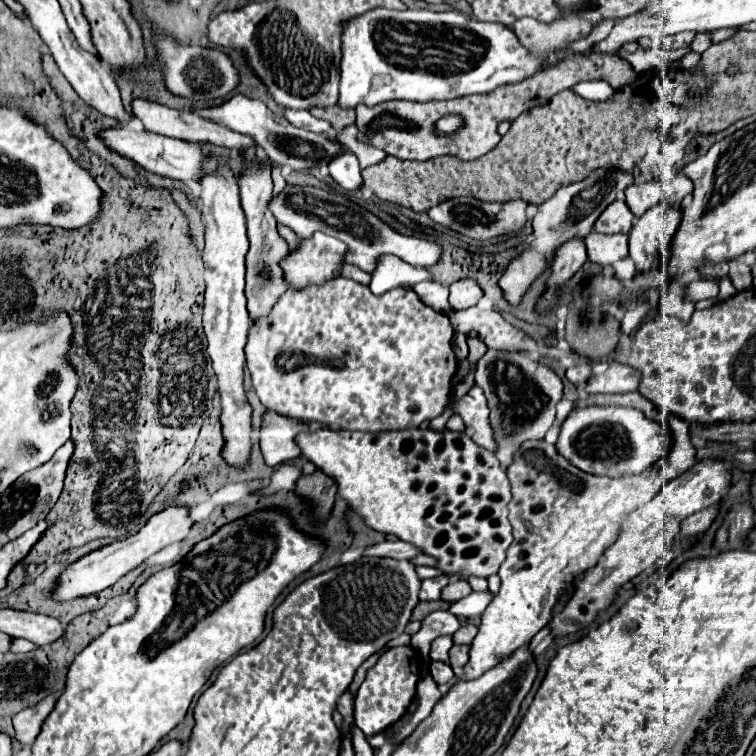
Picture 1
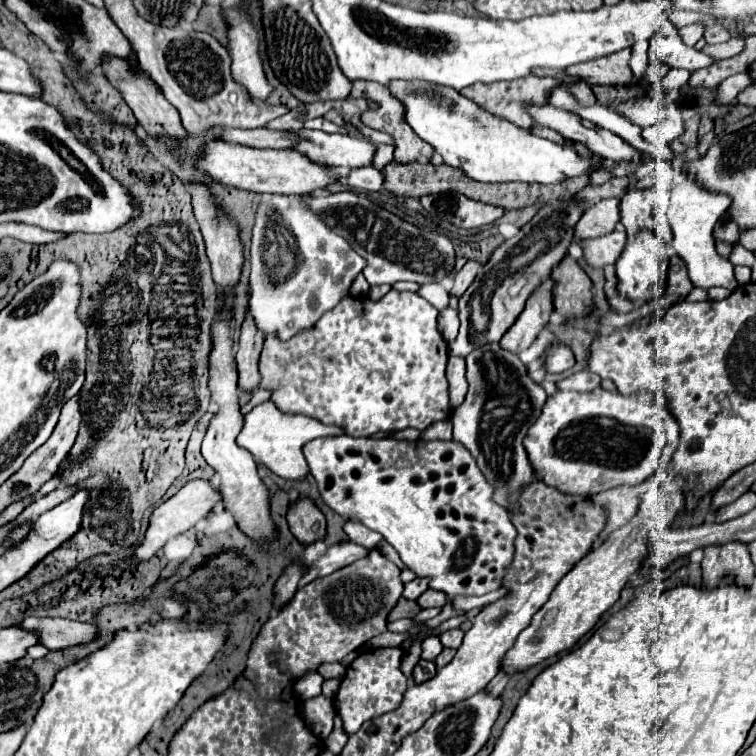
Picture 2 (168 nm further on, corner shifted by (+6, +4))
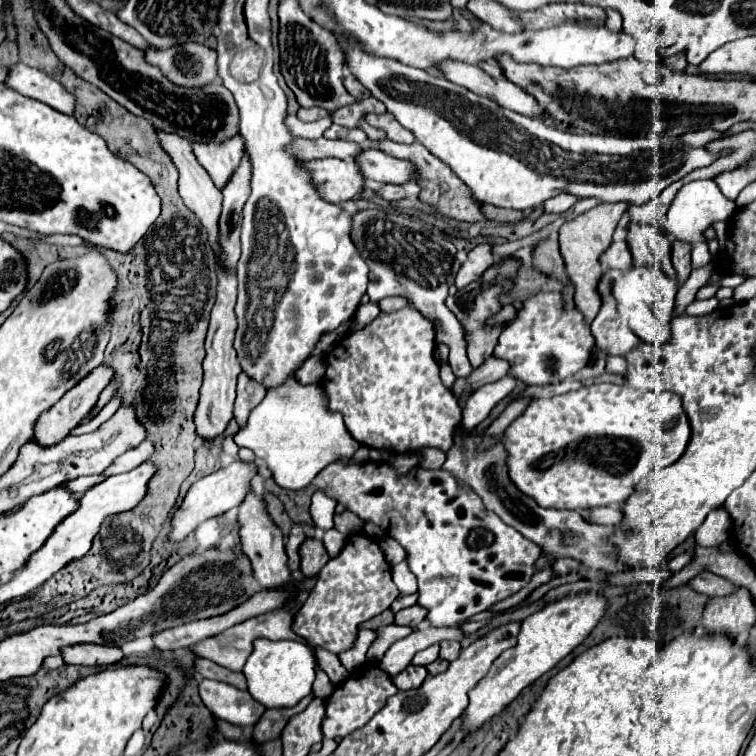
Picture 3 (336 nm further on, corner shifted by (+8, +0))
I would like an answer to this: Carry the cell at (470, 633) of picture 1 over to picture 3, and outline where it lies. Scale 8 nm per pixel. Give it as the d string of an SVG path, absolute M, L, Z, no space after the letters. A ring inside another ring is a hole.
M441 642L439 658L447 660L447 662L453 662L459 656L459 650L461 650L461 644L459 642Z

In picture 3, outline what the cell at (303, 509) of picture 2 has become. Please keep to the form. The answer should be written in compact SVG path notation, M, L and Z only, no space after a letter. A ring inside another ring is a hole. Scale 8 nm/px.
M307 538L301 546L301 572L305 578L317 576L317 572L327 564L329 554L321 540Z

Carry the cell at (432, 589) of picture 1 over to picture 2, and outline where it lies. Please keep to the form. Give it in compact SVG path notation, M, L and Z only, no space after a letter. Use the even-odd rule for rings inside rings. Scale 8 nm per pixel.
M415 578L415 580L411 580L411 582L405 584L403 598L407 598L407 600L417 600L425 590L427 590L427 580L423 580L423 578Z

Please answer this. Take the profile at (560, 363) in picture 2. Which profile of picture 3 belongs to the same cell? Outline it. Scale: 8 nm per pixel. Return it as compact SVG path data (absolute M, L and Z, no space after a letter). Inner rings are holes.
M539 292L531 300L523 302L517 316L507 322L497 340L493 356L499 360L509 360L513 368L509 374L523 382L525 386L535 384L557 384L571 378L581 368L587 366L595 348L595 338L591 336L589 324L577 308L567 310L561 292Z

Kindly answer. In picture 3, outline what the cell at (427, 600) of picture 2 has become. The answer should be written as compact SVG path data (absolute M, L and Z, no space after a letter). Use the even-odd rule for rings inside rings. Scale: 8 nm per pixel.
M415 604L415 606L411 606L411 608L405 608L405 610L397 612L397 614L395 614L395 624L417 628L417 624L419 624L421 620L425 620L425 616L427 616L425 608L421 608L421 606Z

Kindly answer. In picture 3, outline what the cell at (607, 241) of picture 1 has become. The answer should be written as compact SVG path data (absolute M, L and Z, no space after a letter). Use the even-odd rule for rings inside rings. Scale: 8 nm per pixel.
M621 238L621 240L615 240L609 250L601 256L601 266L605 270L611 270L611 268L617 268L617 270L629 270L633 266L633 256L631 256L631 250L627 246L627 242Z

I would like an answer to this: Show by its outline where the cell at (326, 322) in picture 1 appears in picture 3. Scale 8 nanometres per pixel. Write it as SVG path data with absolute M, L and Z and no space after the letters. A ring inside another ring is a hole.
M403 308L391 314L379 314L367 328L347 334L339 346L327 354L327 372L323 388L329 396L329 410L343 414L349 434L359 444L387 450L395 454L415 452L421 448L439 448L449 452L453 446L453 432L461 422L461 408L457 398L443 386L439 378L439 364L433 356L435 328L415 308Z

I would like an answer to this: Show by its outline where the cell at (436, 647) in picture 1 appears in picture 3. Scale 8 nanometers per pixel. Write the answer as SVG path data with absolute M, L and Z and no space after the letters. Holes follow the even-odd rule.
M433 644L433 646L417 652L417 654L413 656L411 664L415 664L415 666L427 666L427 664L435 662L437 658L439 658L439 644Z

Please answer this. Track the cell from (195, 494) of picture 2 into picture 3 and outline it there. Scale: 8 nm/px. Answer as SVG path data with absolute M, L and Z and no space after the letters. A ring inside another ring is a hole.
M237 460L237 462L233 462L233 464L225 466L225 468L219 468L219 470L213 472L213 474L197 480L197 482L189 488L189 492L187 492L181 508L171 516L173 530L171 530L171 534L169 534L169 540L179 542L179 540L183 540L187 534L191 534L201 522L209 520L209 518L213 518L213 516L219 516L219 514L223 514L223 512L227 512L227 510L231 510L231 508L237 508L237 506L241 504L241 500L247 496L247 492L249 492L249 488L251 488L251 480L253 480L255 474L257 474L257 466L255 466L255 464Z

